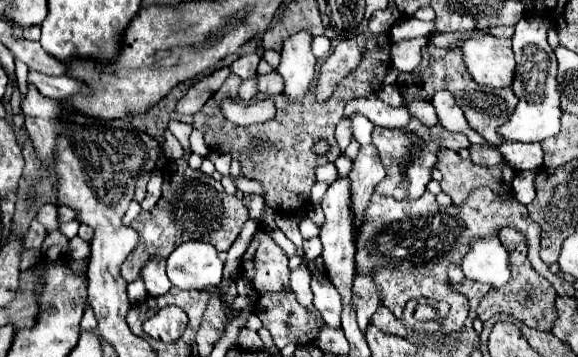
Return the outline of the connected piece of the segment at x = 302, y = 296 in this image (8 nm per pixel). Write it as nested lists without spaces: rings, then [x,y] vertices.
[[[301,267],[297,271],[291,271],[291,289],[295,289],[297,299],[303,301],[307,307],[313,307],[313,293],[311,293],[311,271],[307,267]]]

